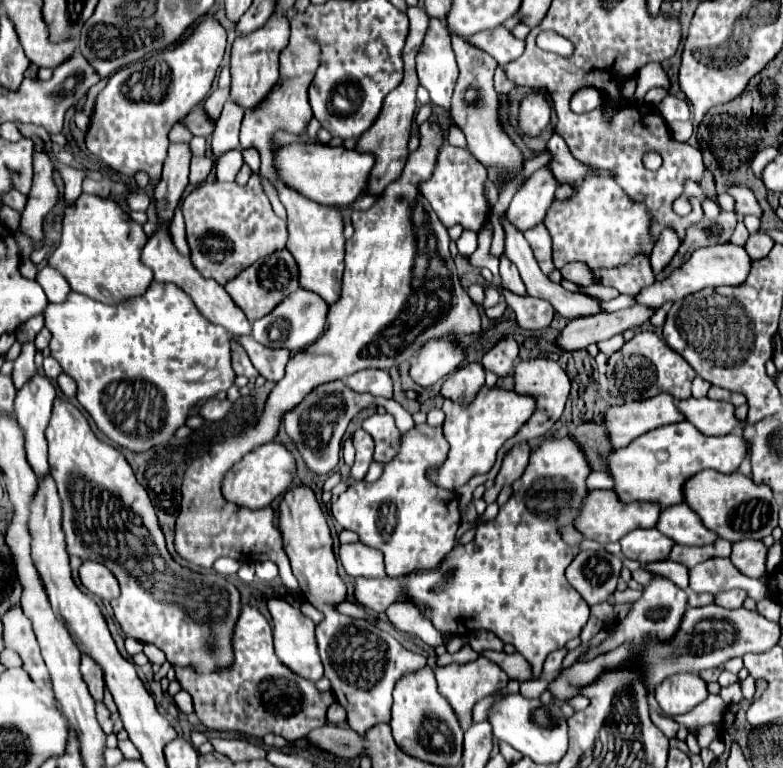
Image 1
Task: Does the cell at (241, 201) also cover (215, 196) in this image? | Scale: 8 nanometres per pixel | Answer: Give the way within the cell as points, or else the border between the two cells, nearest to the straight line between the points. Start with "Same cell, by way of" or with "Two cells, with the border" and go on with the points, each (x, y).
Same cell, by way of (223, 207)

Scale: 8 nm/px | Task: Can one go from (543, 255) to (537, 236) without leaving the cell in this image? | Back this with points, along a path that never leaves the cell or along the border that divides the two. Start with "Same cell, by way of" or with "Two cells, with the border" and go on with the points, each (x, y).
Same cell, by way of (544, 253)

